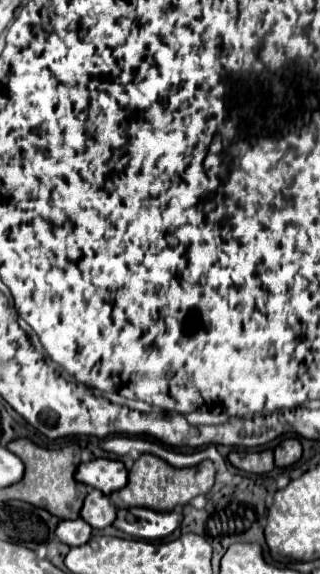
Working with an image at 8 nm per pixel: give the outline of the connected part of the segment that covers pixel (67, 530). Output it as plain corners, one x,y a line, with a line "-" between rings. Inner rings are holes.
69,519
69,521
59,521
57,529
55,529
55,535
59,541
67,543
69,547
75,547
75,545
85,545
91,537
91,525
85,521
85,519

